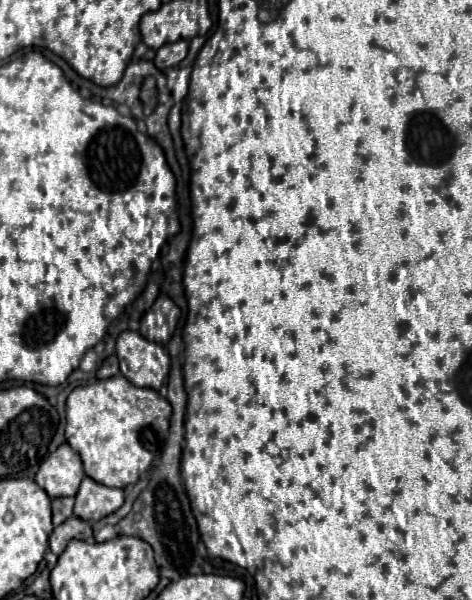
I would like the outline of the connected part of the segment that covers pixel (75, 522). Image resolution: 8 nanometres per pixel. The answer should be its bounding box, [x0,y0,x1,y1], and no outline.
[50,516,94,556]

